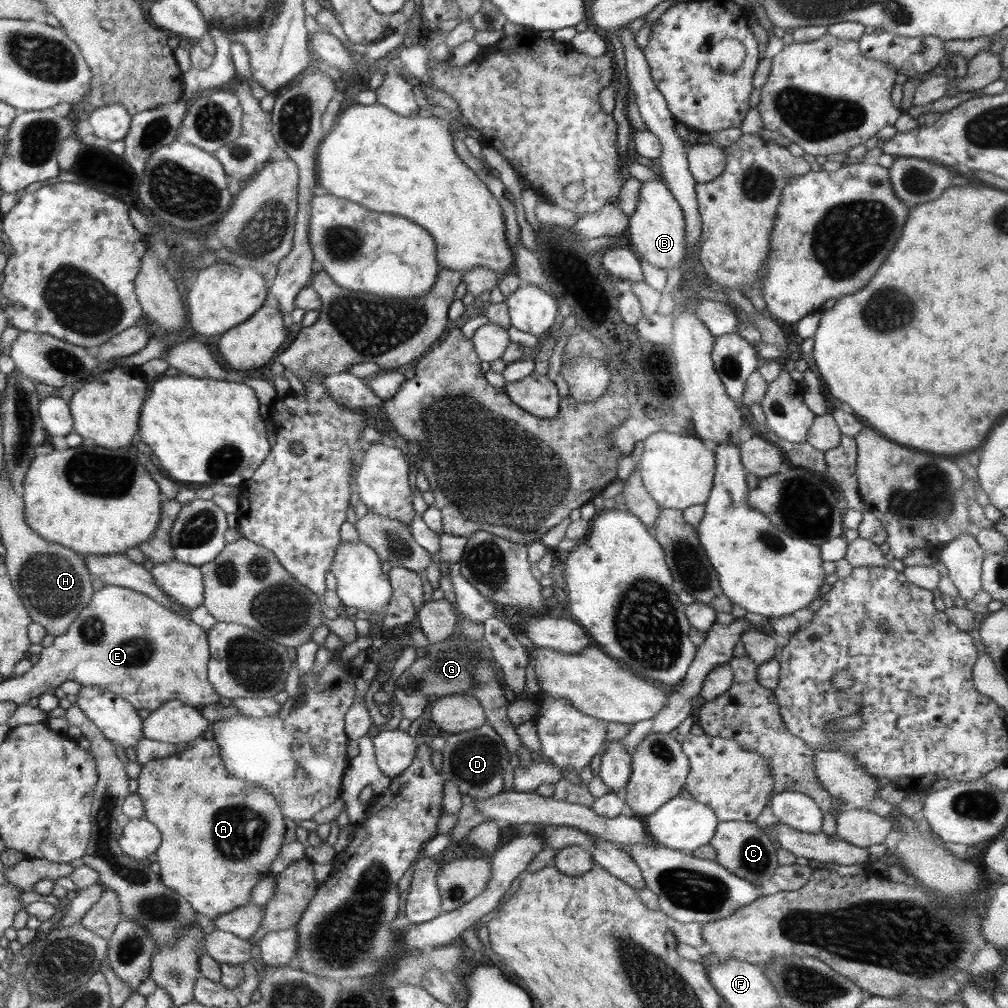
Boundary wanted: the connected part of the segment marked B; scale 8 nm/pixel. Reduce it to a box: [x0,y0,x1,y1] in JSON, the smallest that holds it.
[629,180,686,268]

